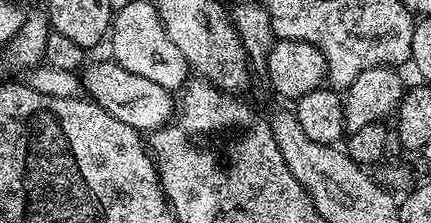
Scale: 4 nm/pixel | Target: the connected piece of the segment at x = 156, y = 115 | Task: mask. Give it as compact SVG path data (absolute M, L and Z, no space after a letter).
M107 58L104 64L88 63L81 72L81 88L95 103L101 105L113 118L133 126L141 134L150 134L173 120L176 114L176 97L165 86L141 78L141 74L129 74L114 59Z

